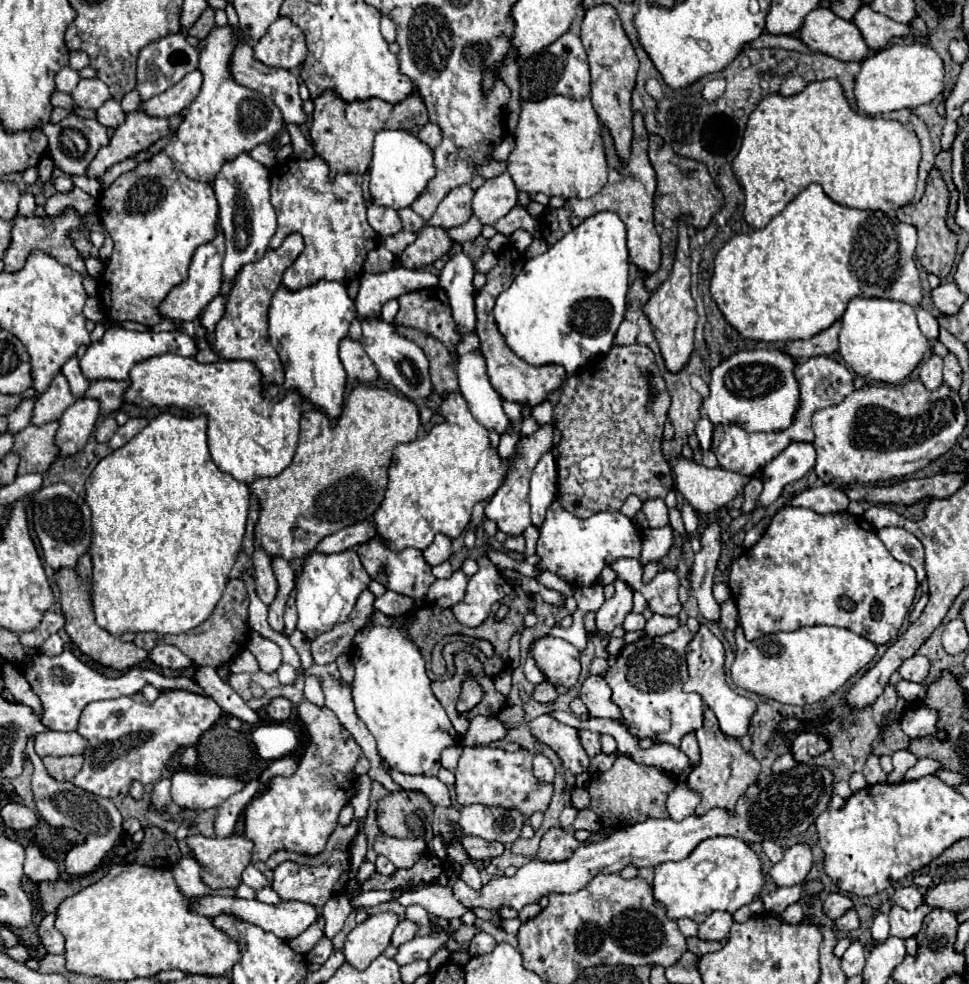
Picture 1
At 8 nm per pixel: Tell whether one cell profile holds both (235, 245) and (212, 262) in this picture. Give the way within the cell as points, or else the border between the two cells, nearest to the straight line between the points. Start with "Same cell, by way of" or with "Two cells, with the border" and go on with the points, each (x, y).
Two cells, with the border (199, 318), (202, 316), (204, 309), (218, 295), (221, 295), (223, 283), (222, 265), (225, 257), (225, 237), (221, 230)

